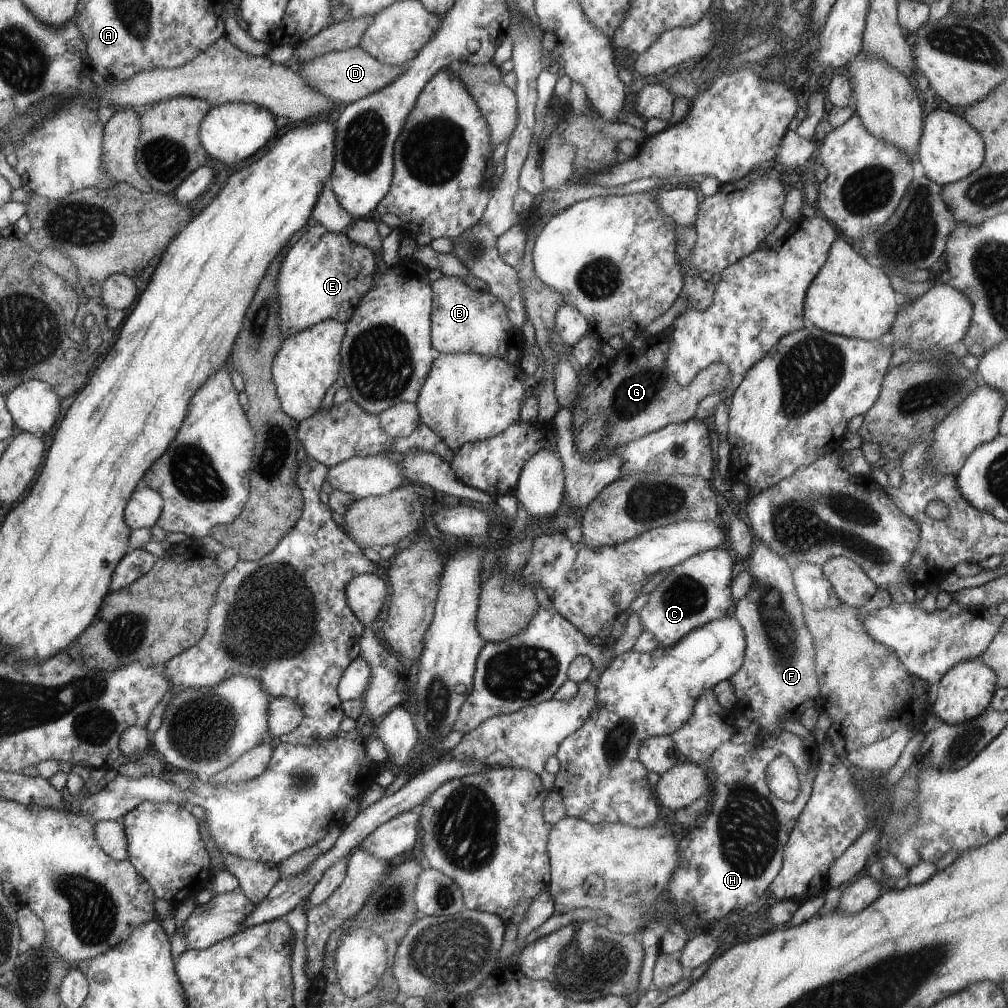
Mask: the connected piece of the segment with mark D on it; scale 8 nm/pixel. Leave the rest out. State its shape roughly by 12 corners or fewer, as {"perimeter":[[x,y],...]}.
{"perimeter":[[358,46],[294,67],[342,107],[409,67]]}

